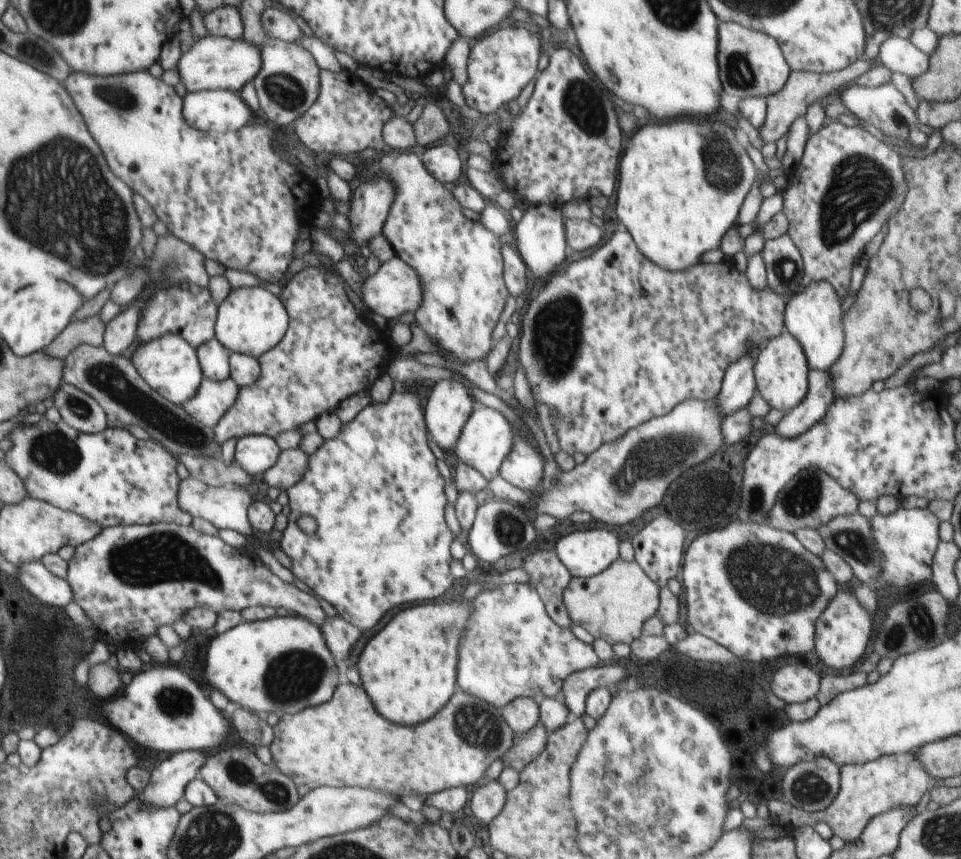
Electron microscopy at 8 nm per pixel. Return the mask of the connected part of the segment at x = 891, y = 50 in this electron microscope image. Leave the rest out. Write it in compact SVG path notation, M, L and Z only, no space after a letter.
M899 36L882 41L877 61L892 73L906 74L910 80L926 73L929 67L929 56L917 49L908 39Z

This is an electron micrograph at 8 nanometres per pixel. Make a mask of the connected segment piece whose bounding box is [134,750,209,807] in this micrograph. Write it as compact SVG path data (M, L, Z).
M180 751L159 758L151 772L151 784L136 794L149 807L174 806L185 795L185 788L198 778L209 757L206 751Z

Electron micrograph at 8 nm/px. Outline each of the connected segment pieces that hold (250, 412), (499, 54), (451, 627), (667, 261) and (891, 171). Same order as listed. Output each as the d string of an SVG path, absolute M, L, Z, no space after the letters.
M318 251L313 253L322 266L304 267L292 276L278 294L289 316L289 325L282 340L257 358L261 368L257 381L240 388L237 402L213 427L215 439L221 445L230 438L244 438L246 435L275 438L281 432L296 430L310 421L318 420L321 414L335 411L345 398L368 392L376 378L384 374L392 360L397 358L393 339L385 338L382 331L372 328L364 316L360 317L356 312L344 290L345 281L336 271L336 263Z
M502 26L491 34L482 35L469 50L467 81L461 86L466 104L486 116L498 112L500 106L516 99L539 72L540 39L530 31L529 26Z
M456 599L452 602L430 602L416 604L400 610L378 634L366 644L358 660L358 670L362 676L362 687L370 696L376 710L390 722L402 726L414 726L432 718L458 689L457 662L459 659L459 642L466 632L466 624L475 611L474 599Z
M721 116L700 118L700 120L670 120L662 124L646 124L642 126L630 140L630 144L622 150L618 176L618 192L616 192L616 214L619 221L626 226L628 232L635 240L637 247L647 259L654 261L660 268L669 271L679 271L699 263L699 258L708 250L720 248L720 241L725 232L732 227L732 223L739 215L740 207L750 192L753 182L758 177L758 170L746 149L740 145L739 133L728 126L727 118Z
M834 119L831 120L827 126L820 127L818 132L809 136L801 160L790 168L786 177L787 186L783 190L782 212L786 215L789 222L787 235L793 239L796 244L800 245L802 249L805 272L802 288L806 288L810 283L825 280L834 287L838 296L844 300L849 294L852 267L858 262L860 255L864 253L865 246L881 231L882 226L887 224L890 218L899 211L899 208L905 201L909 188L905 179L905 172L903 171L903 160L898 155L898 152L894 151L892 147L889 147L886 143L883 143L877 137L874 137L874 135L864 128L859 127L858 125L845 125L839 120Z

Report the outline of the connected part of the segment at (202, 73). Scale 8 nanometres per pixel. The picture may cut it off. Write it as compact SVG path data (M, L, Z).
M208 35L206 38L196 38L191 49L182 53L176 70L188 93L218 89L240 92L261 70L261 50L243 38L235 41L228 37Z

